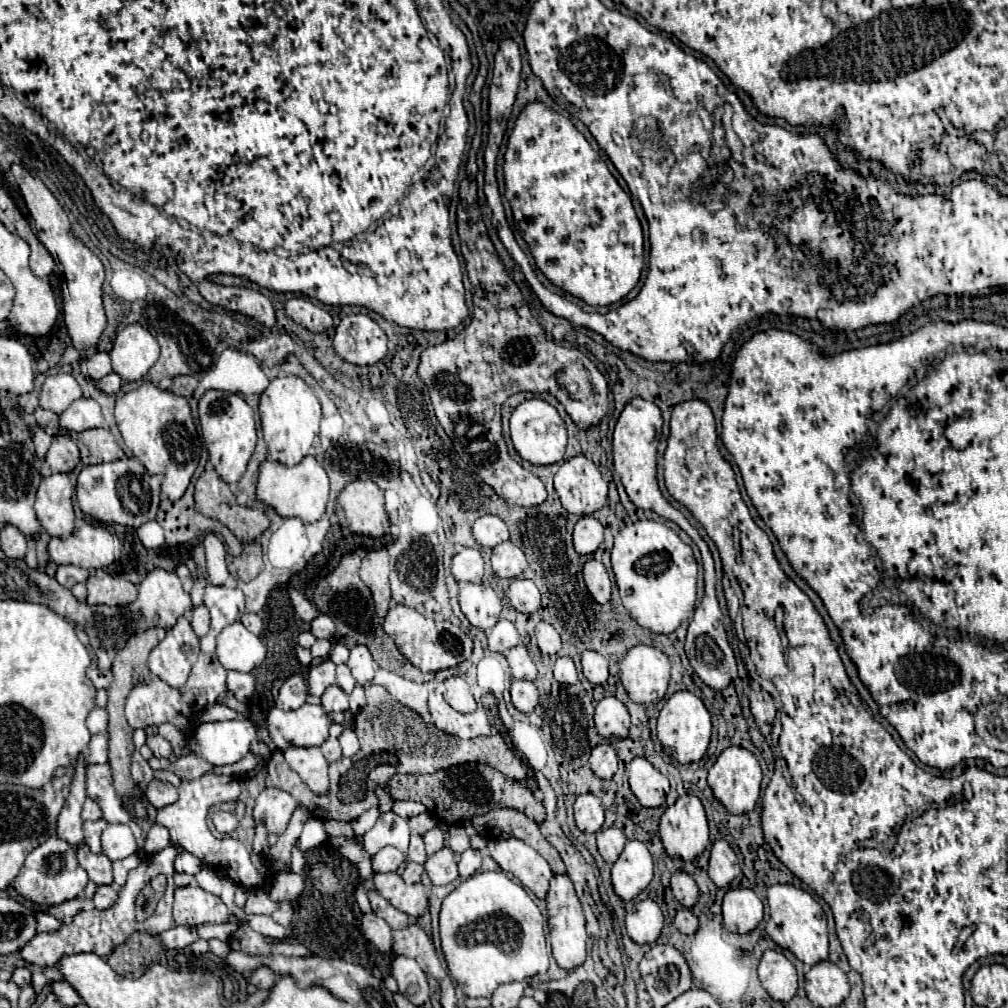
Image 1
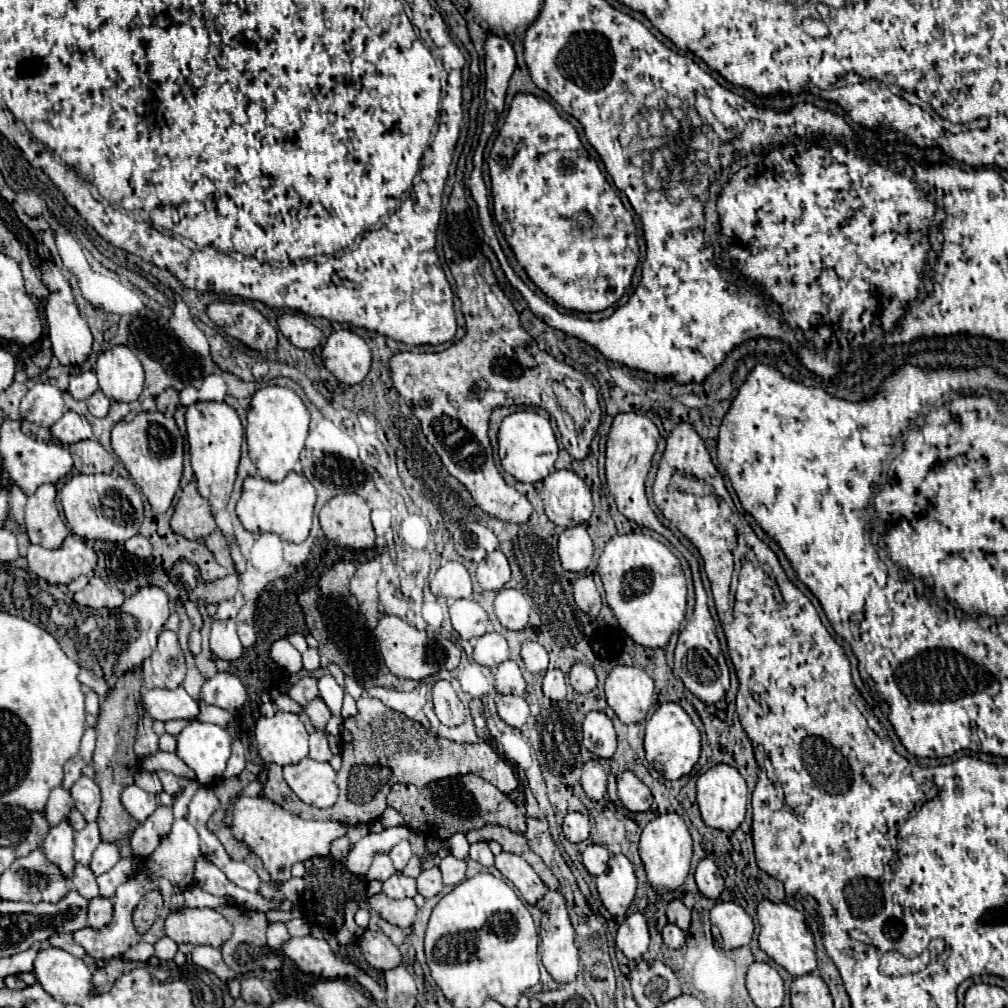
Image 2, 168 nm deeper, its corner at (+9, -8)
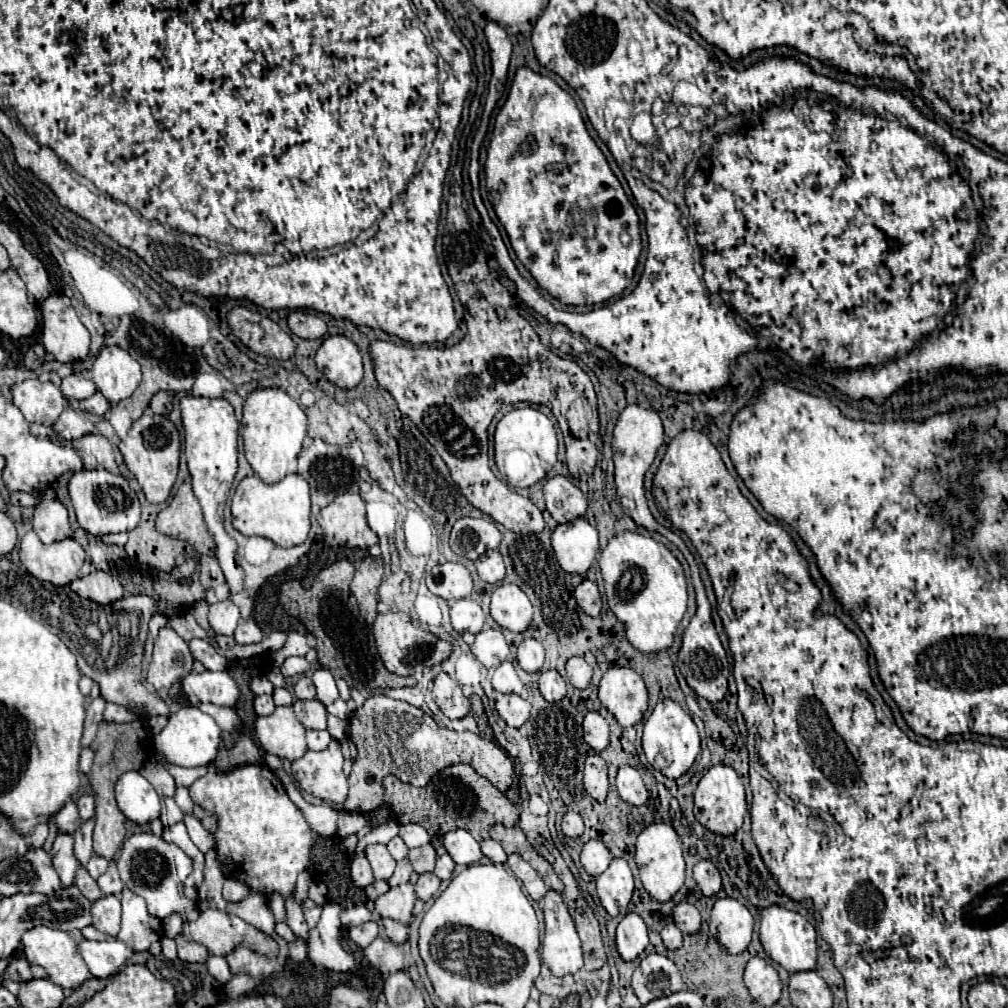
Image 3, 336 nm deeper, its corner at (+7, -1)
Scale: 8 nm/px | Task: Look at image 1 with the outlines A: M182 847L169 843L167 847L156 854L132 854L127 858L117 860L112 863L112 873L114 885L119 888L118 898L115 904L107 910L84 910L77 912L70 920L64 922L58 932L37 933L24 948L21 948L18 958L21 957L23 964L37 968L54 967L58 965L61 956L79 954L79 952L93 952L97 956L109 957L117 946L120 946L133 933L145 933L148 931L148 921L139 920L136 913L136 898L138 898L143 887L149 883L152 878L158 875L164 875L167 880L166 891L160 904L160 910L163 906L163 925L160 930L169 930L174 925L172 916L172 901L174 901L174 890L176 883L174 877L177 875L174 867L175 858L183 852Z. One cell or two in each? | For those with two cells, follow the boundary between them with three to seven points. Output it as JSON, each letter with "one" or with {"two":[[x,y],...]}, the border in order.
{"A":{"two":[[141,854],[139,862],[127,874],[124,883],[119,888]]}}

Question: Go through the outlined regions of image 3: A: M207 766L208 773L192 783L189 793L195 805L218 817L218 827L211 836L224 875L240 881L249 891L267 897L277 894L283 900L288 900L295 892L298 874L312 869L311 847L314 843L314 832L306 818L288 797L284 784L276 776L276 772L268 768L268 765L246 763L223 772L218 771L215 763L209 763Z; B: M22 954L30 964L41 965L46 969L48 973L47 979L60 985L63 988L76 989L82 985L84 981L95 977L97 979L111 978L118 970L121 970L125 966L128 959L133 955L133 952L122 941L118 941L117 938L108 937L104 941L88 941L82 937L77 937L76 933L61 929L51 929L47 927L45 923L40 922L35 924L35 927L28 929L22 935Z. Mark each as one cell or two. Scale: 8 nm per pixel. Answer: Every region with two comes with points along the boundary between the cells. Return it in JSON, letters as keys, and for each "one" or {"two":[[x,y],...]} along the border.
{"A":"one","B":{"two":[[78,937],[76,944],[91,976]]}}

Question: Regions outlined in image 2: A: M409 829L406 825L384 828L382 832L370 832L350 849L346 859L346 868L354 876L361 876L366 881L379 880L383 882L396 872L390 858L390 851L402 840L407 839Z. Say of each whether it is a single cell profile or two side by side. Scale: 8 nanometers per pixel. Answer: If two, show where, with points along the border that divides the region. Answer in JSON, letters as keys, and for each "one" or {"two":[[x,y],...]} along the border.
{"A":{"two":[[388,853],[379,853],[371,861],[363,877]]}}

